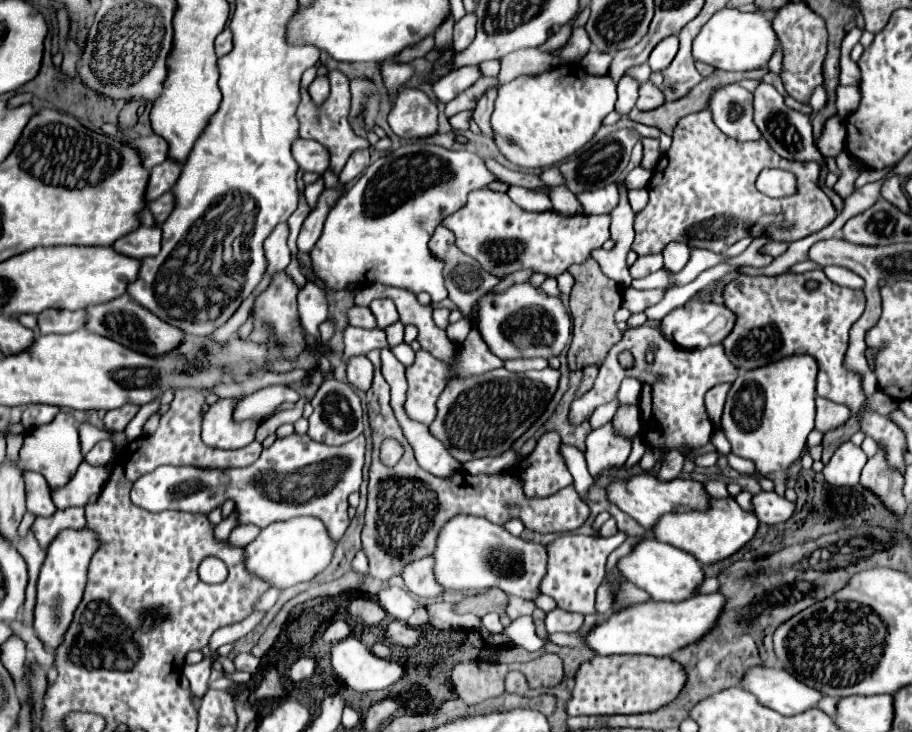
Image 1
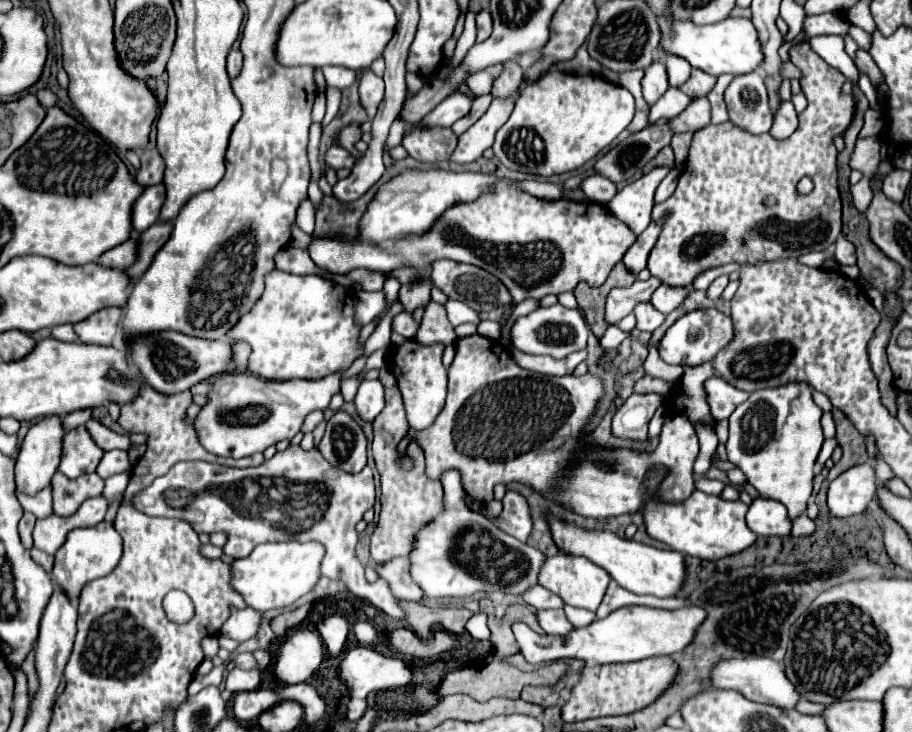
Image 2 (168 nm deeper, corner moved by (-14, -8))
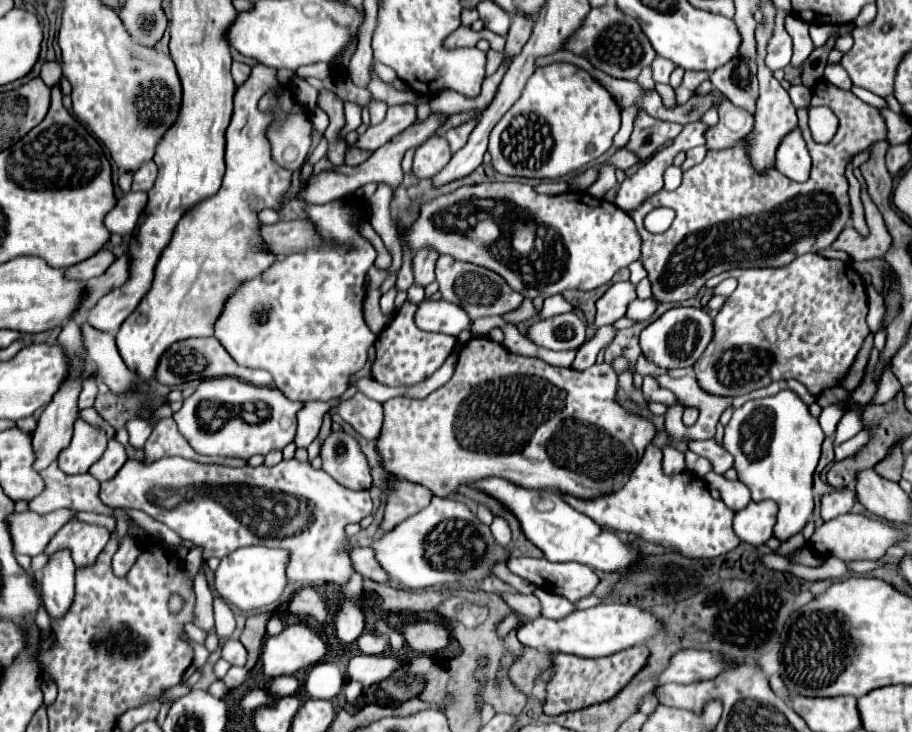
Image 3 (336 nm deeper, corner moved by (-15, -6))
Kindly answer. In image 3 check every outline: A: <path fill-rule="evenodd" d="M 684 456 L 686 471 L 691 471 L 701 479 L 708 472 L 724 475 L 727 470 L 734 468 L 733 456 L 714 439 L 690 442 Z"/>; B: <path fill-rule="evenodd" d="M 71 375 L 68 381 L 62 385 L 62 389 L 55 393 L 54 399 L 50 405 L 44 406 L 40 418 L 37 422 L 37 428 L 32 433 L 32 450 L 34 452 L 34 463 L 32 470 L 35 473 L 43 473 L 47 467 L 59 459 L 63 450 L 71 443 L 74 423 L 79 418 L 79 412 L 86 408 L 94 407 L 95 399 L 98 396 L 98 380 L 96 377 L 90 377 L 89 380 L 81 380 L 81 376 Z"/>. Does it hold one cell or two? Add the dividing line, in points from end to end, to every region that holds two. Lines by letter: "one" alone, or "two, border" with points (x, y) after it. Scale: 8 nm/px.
A: two, border (689, 450), (704, 457), (712, 465), (713, 470)
B: two, border (81, 380), (81, 388), (77, 397), (77, 409), (79, 411)

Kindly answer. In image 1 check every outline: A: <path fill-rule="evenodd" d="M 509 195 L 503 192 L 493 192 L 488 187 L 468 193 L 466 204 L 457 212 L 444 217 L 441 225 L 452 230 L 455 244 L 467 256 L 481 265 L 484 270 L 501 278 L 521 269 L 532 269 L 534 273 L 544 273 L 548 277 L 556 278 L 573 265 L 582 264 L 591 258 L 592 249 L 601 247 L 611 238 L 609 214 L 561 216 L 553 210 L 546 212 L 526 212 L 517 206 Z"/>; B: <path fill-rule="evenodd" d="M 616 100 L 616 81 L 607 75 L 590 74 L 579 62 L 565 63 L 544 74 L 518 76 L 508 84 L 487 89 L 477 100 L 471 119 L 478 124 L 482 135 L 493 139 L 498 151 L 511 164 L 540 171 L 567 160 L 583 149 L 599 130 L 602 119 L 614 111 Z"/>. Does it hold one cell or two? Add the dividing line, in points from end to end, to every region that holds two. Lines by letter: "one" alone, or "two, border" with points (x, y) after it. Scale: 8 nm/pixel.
A: one
B: two, border (498, 88), (490, 117), (493, 138)

